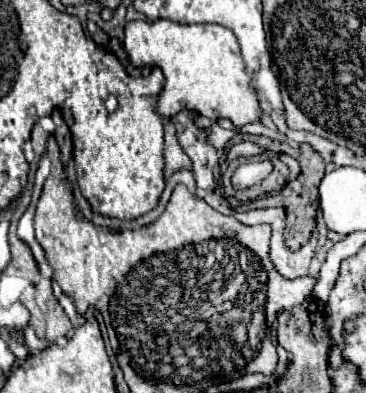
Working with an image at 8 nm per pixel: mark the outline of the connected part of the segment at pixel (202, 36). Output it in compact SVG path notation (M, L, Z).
M158 19L158 21L130 21L126 23L126 39L124 47L130 55L132 65L144 67L144 65L154 65L164 71L166 85L164 91L156 99L156 111L162 117L172 117L180 109L188 107L192 111L198 111L200 115L206 115L212 121L218 119L230 119L236 129L240 129L246 123L260 123L262 119L262 109L258 101L258 93L252 87L252 75L246 71L238 41L234 33L222 25L212 25L212 23L194 23L194 25L182 25L170 19Z

